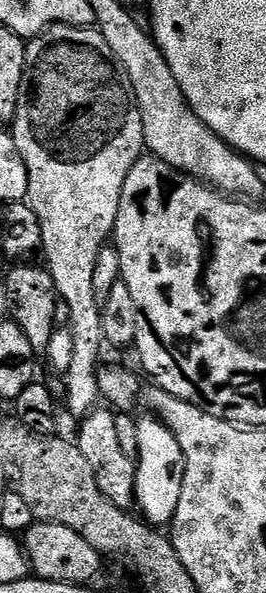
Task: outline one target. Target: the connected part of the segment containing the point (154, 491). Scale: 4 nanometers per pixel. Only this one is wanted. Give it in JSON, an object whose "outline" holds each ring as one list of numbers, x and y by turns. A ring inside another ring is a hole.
{"outline":[[157,417,138,420,137,445,139,458,135,465,135,501,142,518,152,525,170,524,177,501,181,501,181,485,185,477,185,457,177,437]]}

